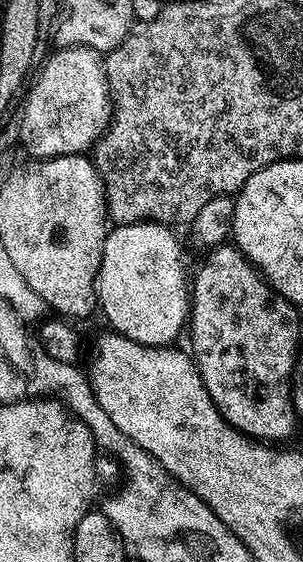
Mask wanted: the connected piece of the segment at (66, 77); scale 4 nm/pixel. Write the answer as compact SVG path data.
M66 45L66 50L57 50L45 62L45 67L41 70L41 75L37 78L37 83L33 87L28 87L27 93L24 95L25 103L21 106L21 146L34 159L38 158L58 158L59 156L67 156L68 154L85 154L92 151L98 140L104 134L109 126L109 120L113 116L113 104L109 92L109 78L105 74L105 64L102 55L98 51L87 48L86 46Z

